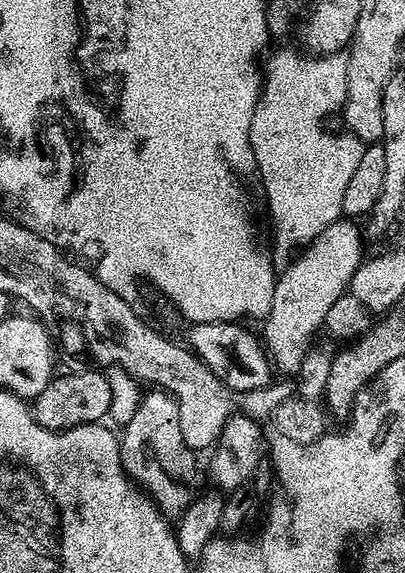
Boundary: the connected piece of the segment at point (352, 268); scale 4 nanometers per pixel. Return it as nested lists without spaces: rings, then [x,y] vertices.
[[[341,220],[330,224],[330,228],[326,228],[326,232],[319,234],[309,246],[303,247],[293,257],[290,268],[286,268],[286,272],[277,277],[276,287],[270,292],[269,298],[272,299],[268,302],[268,319],[264,322],[262,341],[265,350],[268,351],[269,358],[272,359],[275,369],[279,373],[281,370],[284,374],[292,374],[292,376],[299,375],[300,365],[310,346],[308,341],[316,333],[321,333],[330,308],[351,287],[354,272],[358,269],[366,254],[366,251],[364,251],[365,239],[362,237],[361,227],[359,230],[356,226],[359,225],[352,220]]]

